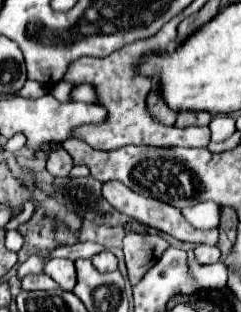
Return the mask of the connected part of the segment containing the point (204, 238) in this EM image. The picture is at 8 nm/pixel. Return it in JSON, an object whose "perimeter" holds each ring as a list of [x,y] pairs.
{"perimeter":[[[109,181],[103,185],[103,197],[119,211],[119,213],[125,213],[129,215],[131,219],[137,219],[139,223],[147,225],[147,227],[153,227],[153,229],[159,229],[179,241],[189,241],[189,243],[195,243],[195,245],[217,245],[219,243],[219,233],[217,229],[211,229],[211,231],[199,231],[199,229],[193,229],[185,217],[181,217],[181,211],[171,207],[171,205],[165,205],[157,199],[149,199],[149,197],[141,197],[139,193],[133,193],[131,189],[127,189],[123,183],[119,181]]]}

